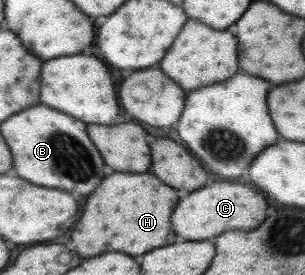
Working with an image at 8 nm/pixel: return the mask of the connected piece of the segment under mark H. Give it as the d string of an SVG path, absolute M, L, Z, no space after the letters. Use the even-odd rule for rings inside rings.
M112 173L100 181L100 185L88 195L80 219L72 229L70 241L74 241L74 251L82 257L94 257L104 251L122 251L128 255L142 255L150 249L174 243L176 235L170 227L170 213L176 205L176 191L150 173Z

